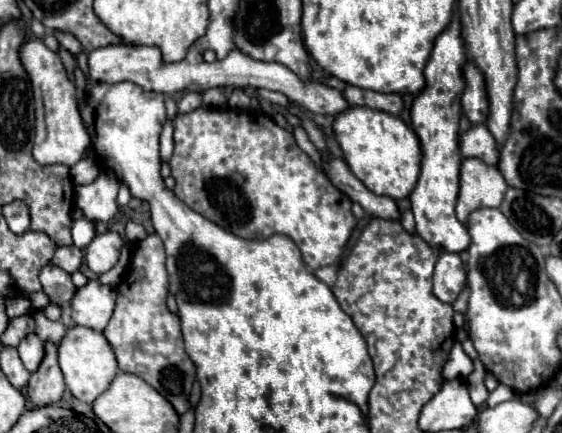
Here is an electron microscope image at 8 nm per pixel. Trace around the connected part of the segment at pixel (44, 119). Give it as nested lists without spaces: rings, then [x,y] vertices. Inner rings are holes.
[[[30,35],[28,41],[20,49],[20,59],[32,79],[32,91],[35,105],[34,147],[32,155],[40,165],[68,165],[78,163],[90,145],[90,137],[82,125],[78,105],[76,105],[76,89],[70,83],[66,69],[58,57],[58,53],[50,51],[42,39]]]

